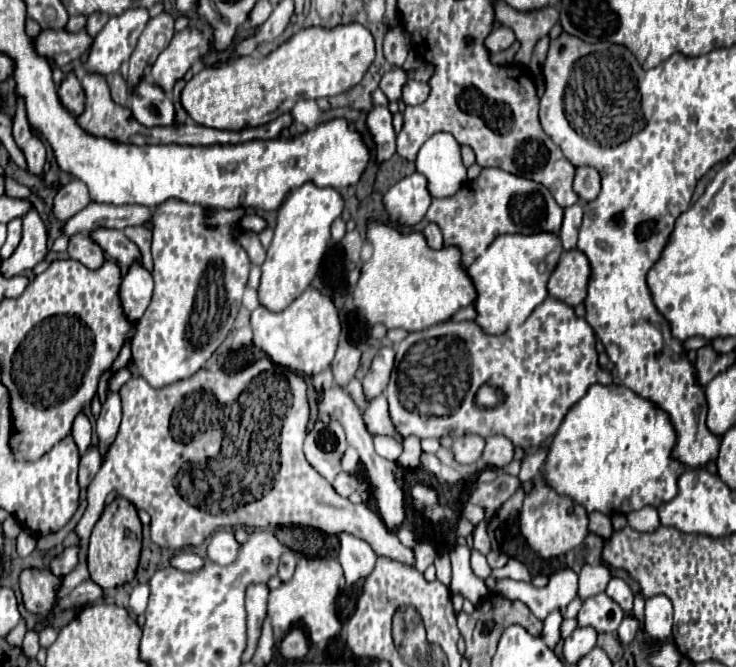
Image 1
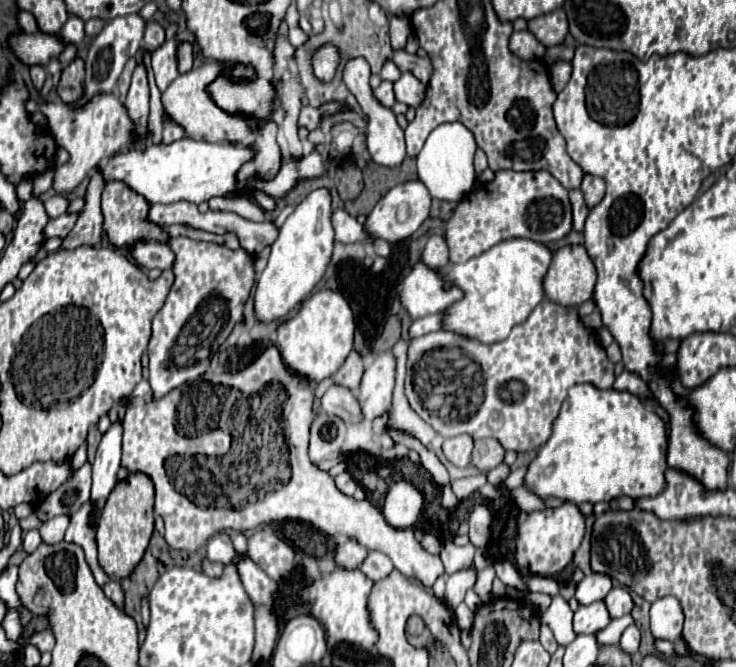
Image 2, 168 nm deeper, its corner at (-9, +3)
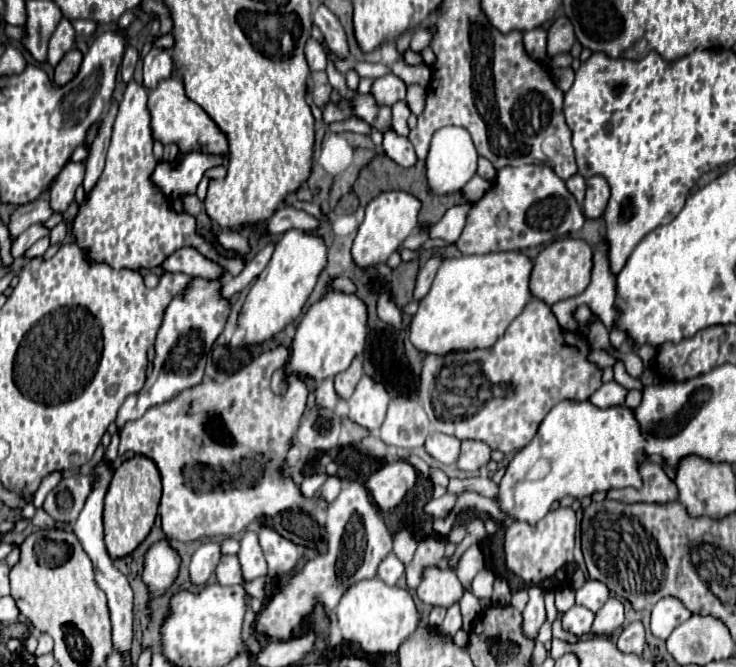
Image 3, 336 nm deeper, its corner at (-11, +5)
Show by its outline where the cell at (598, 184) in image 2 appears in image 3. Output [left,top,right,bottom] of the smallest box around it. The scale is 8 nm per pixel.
[584,175,610,219]

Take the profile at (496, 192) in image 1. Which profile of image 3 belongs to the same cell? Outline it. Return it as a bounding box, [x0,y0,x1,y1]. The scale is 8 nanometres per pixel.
[456,165,584,255]

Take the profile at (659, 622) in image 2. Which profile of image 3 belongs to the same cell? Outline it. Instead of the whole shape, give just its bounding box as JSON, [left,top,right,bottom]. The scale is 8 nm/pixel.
[650,597,692,639]

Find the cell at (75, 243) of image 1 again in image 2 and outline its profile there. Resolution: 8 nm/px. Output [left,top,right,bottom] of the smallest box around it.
[64,173,102,249]

